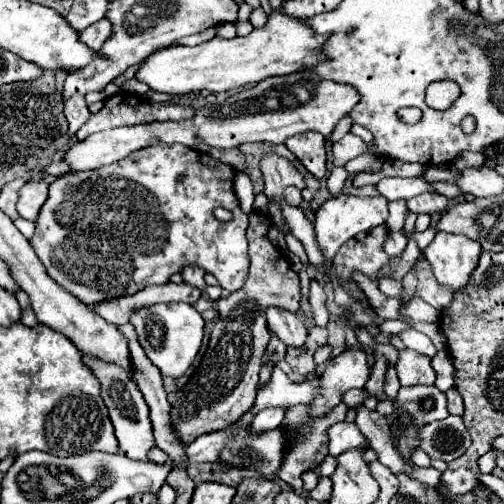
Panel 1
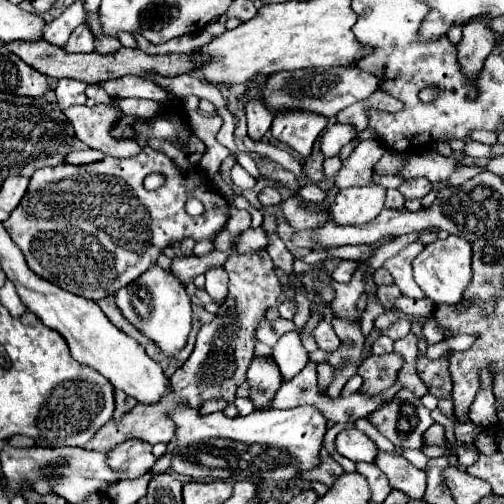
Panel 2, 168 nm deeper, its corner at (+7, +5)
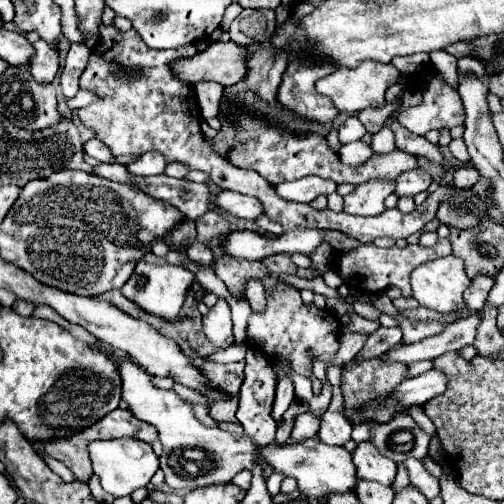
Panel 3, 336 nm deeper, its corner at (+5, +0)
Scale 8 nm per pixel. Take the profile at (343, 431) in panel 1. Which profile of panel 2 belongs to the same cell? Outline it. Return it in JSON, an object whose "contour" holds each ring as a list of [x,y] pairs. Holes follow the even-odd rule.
{"contour":[[[347,428],[341,430],[335,438],[337,452],[349,458],[351,462],[375,462],[377,458],[377,444],[357,428]]]}

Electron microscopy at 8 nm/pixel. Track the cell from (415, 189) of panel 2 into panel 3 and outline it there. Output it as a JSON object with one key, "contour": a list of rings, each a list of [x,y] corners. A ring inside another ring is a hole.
{"contour":[[[411,169],[399,175],[399,179],[395,179],[395,193],[399,197],[415,197],[417,193],[427,191],[429,185],[431,185],[429,173],[425,173],[423,169]]]}

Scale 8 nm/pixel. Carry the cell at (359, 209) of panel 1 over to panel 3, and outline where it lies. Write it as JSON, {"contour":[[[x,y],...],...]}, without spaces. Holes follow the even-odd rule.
{"contour":[[[367,181],[357,185],[357,189],[345,195],[345,213],[361,215],[361,217],[375,217],[385,211],[385,199],[395,191],[395,183],[389,181]]]}

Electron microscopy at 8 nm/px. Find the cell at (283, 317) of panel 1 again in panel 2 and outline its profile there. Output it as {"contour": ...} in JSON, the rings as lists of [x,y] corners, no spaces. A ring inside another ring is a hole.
{"contour":[[[289,332],[281,336],[279,342],[273,346],[271,358],[277,362],[283,380],[291,380],[295,374],[303,370],[303,366],[309,360],[309,354],[299,340],[299,332]]]}

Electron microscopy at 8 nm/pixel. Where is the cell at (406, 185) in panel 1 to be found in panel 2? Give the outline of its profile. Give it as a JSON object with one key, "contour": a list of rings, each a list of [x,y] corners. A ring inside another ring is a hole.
{"contour":[[[377,139],[363,140],[357,148],[343,160],[343,168],[335,176],[339,190],[351,186],[371,186],[371,174],[375,160],[383,156],[386,149]]]}

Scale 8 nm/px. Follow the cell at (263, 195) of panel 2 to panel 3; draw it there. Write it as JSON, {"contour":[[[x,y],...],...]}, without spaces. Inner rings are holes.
{"contour":[[[221,191],[221,195],[217,197],[217,205],[229,215],[243,219],[257,219],[259,215],[263,215],[263,207],[259,207],[259,201],[255,197],[247,197],[235,191]]]}

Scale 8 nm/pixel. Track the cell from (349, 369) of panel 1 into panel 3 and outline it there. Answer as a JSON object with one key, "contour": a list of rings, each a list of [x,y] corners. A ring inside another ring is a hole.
{"contour":[[[95,339],[97,345],[89,345],[93,351],[99,351],[107,355],[113,363],[119,367],[121,383],[123,383],[123,401],[129,405],[131,411],[135,411],[135,417],[141,421],[151,423],[159,431],[159,439],[163,443],[163,455],[161,455],[161,469],[165,473],[165,483],[173,489],[197,489],[205,485],[215,483],[229,483],[241,469],[249,469],[253,465],[259,467],[271,467],[273,471],[281,473],[283,477],[297,479],[299,491],[303,497],[319,499],[333,491],[353,491],[357,485],[355,477],[355,465],[351,463],[349,451],[343,447],[331,447],[317,439],[305,439],[301,443],[293,441],[291,437],[287,443],[279,445],[277,441],[271,441],[267,447],[255,447],[251,439],[247,439],[247,433],[233,435],[229,431],[223,431],[221,427],[207,427],[205,423],[199,423],[195,419],[195,411],[191,405],[187,405],[173,389],[159,389],[153,385],[153,375],[143,371],[133,361],[117,359],[111,351],[99,347],[103,341]]]}

